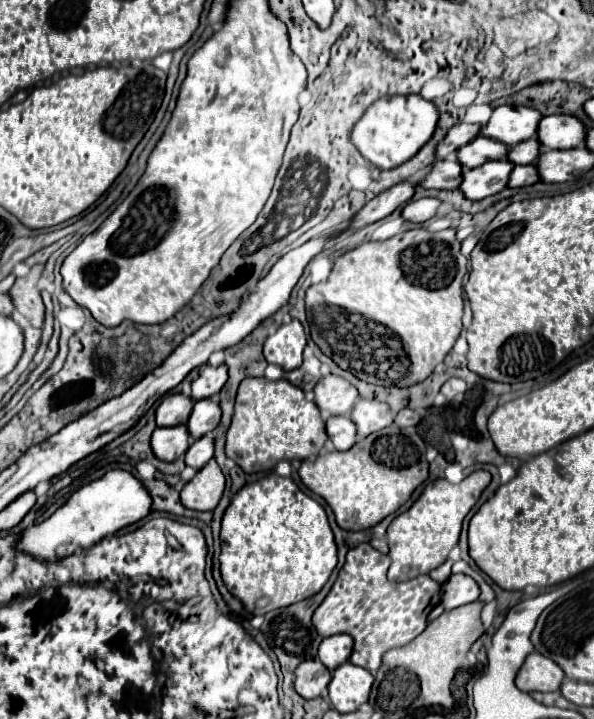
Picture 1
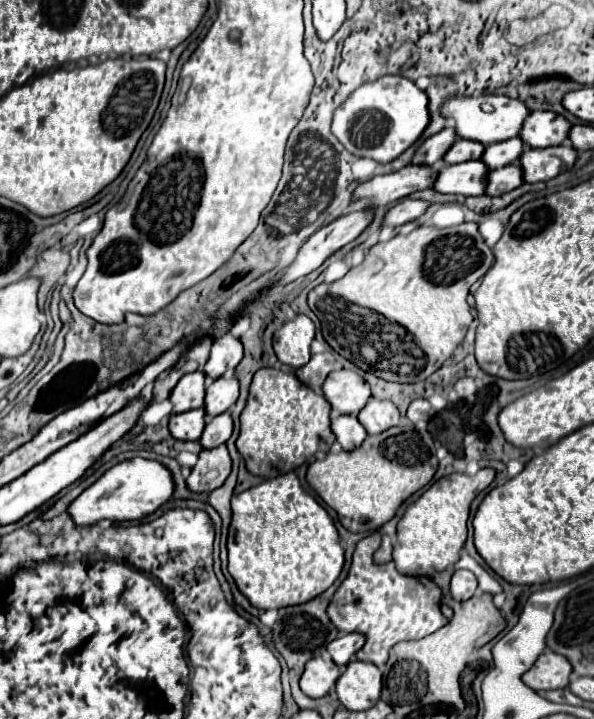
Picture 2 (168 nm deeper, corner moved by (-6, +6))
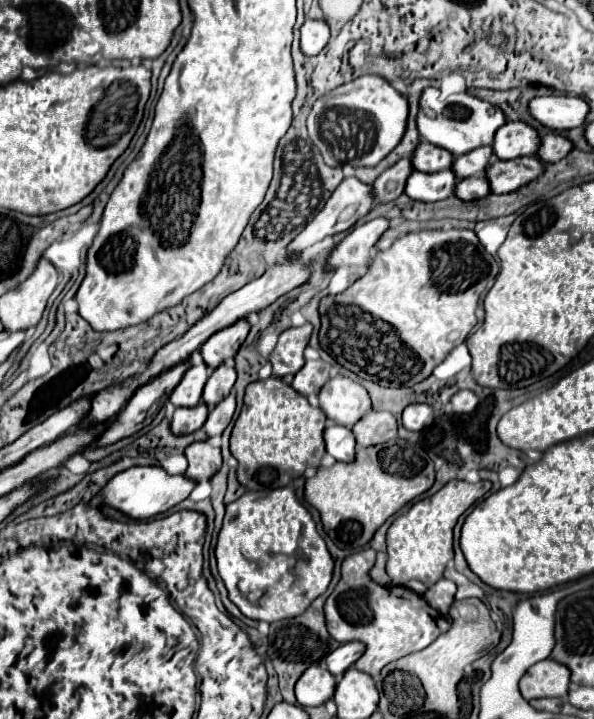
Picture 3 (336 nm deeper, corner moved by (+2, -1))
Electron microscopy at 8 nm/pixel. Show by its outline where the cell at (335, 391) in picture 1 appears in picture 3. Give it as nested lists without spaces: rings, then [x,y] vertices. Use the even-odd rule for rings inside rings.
[[[337,375],[323,385],[319,407],[333,423],[353,427],[371,409],[371,399],[363,385]]]

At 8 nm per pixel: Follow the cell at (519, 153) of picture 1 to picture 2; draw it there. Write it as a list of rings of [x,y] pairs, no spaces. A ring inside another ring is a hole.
[[[519,136],[505,142],[495,142],[493,146],[485,148],[483,162],[487,164],[489,170],[497,170],[507,164],[515,164],[521,158],[521,150],[525,150],[525,144],[521,142]]]

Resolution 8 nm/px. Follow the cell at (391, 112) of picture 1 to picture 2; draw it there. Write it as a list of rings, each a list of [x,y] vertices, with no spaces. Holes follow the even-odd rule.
[[[383,76],[359,86],[345,104],[335,110],[331,130],[343,146],[357,156],[373,158],[381,164],[391,162],[413,146],[429,124],[429,100],[415,82],[401,76]]]

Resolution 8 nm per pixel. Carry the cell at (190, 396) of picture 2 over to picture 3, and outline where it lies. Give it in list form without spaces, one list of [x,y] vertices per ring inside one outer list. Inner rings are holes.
[[[205,363],[191,365],[187,369],[187,373],[183,375],[181,383],[173,389],[169,399],[175,403],[175,407],[193,407],[193,405],[197,405],[207,379],[209,379],[209,367]]]

